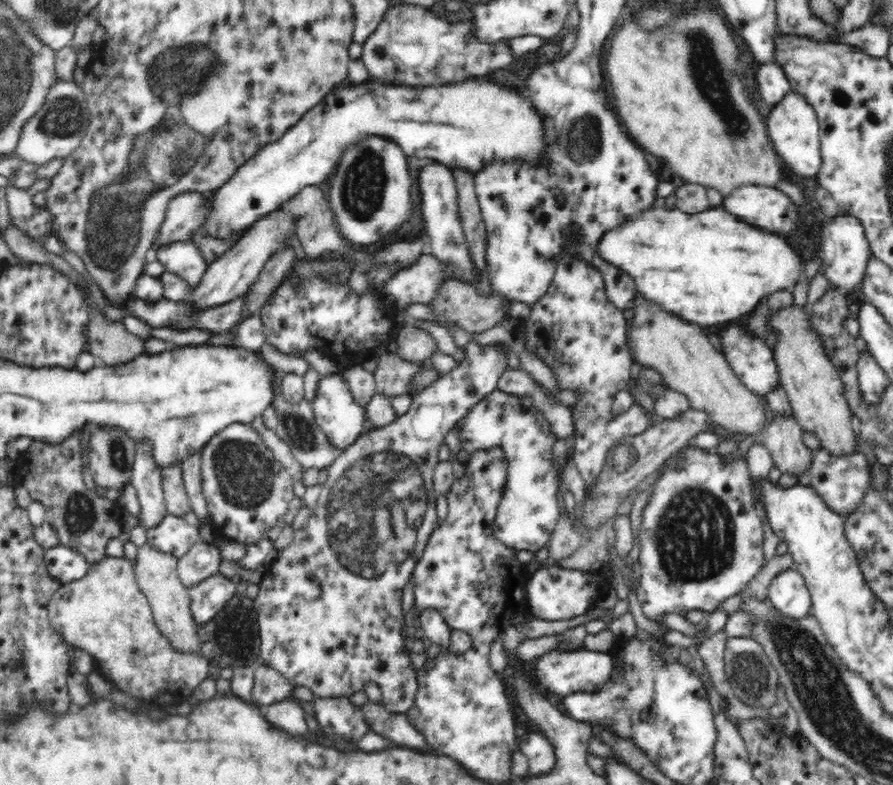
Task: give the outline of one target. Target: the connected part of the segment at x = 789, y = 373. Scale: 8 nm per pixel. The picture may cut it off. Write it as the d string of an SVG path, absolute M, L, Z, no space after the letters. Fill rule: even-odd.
M790 306L772 316L770 324L778 332L773 358L779 370L781 386L786 390L794 418L802 428L812 433L820 448L834 457L858 453L856 444L857 423L850 410L844 385L834 363L828 358L822 339L810 332L808 312L804 308Z

